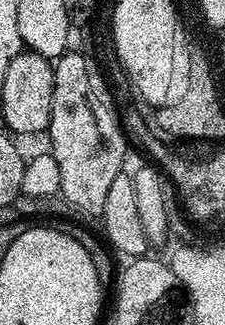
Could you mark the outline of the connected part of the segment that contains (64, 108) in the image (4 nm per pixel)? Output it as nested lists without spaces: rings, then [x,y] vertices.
[[[68,51],[54,66],[55,86],[51,100],[51,122],[46,132],[51,133],[49,151],[57,159],[61,171],[62,200],[83,217],[102,218],[109,187],[119,173],[124,172],[123,156],[129,150],[120,125],[117,102],[111,98],[109,82],[100,66],[83,53]]]

